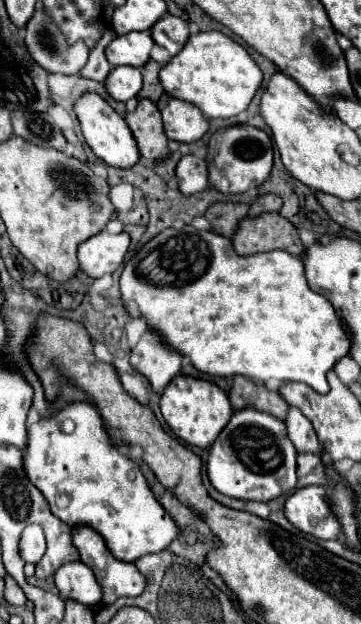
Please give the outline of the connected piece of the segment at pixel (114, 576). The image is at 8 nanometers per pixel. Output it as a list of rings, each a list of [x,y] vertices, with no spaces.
[[[88,525],[74,527],[74,529],[72,529],[72,543],[74,543],[74,547],[76,547],[78,553],[80,553],[80,561],[86,563],[86,565],[94,571],[96,581],[98,581],[100,587],[102,587],[102,603],[104,603],[104,605],[114,603],[118,597],[138,597],[138,595],[144,591],[146,579],[138,573],[136,565],[134,565],[134,563],[124,563],[124,561],[114,559],[112,553],[108,551],[108,547],[106,547],[102,535],[96,533],[92,527],[88,527]]]

